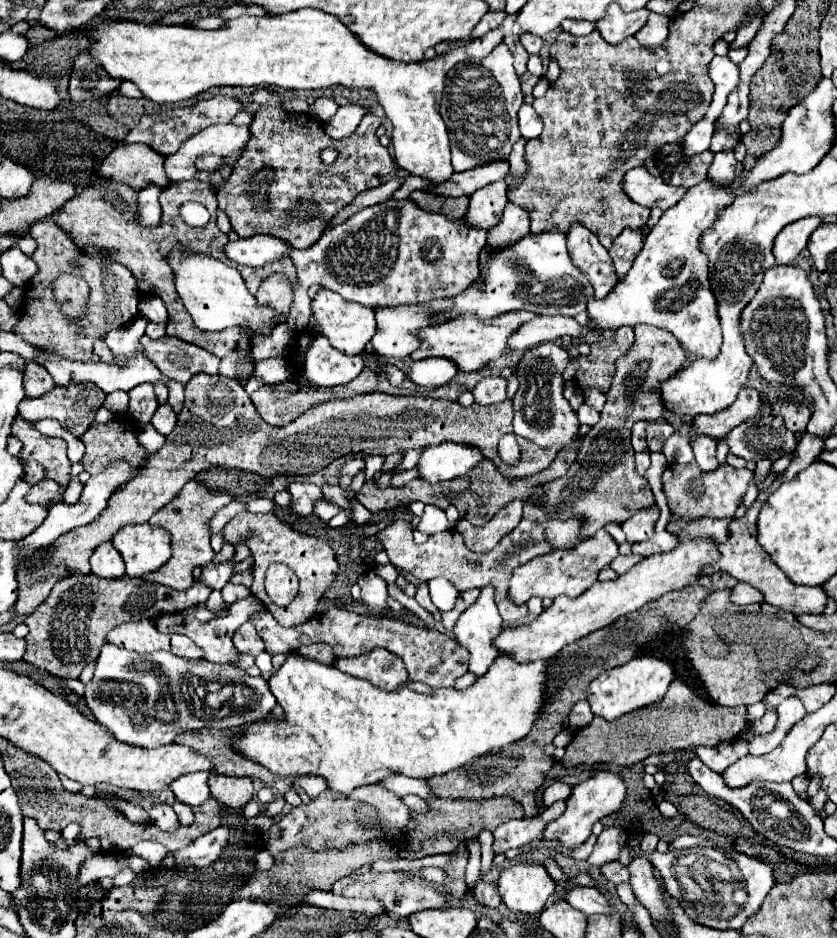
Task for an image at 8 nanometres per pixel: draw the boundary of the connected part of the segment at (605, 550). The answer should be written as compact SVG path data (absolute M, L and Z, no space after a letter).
M598 530L590 540L582 542L580 546L574 546L572 550L556 550L516 568L510 580L510 598L516 604L524 604L532 596L556 598L566 594L576 598L596 582L598 572L604 566L608 566L616 556L618 556L618 544L614 542L614 538L606 530Z

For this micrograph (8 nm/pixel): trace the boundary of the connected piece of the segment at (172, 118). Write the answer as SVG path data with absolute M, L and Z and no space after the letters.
M214 96L210 100L196 102L188 108L176 108L176 110L166 110L166 112L152 114L152 116L142 116L140 122L128 132L128 136L122 142L124 144L146 144L158 154L170 156L170 154L176 154L182 142L188 140L190 136L214 124L228 124L240 110L242 110L242 104L238 100L228 98L228 96Z

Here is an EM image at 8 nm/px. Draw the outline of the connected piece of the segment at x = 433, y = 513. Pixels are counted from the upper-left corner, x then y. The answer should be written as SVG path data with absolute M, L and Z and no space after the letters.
M426 506L422 518L420 518L418 526L416 526L416 530L424 532L424 534L428 534L428 536L432 536L432 534L436 534L436 532L452 530L452 528L454 528L454 524L448 522L446 514L444 514L442 510L436 510L436 506Z

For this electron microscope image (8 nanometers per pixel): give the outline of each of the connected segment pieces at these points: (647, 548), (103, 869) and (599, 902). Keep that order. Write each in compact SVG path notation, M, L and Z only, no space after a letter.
M662 492L656 494L656 504L660 506L660 518L656 522L656 532L652 538L644 540L644 542L638 542L638 544L632 544L632 554L638 554L638 556L652 556L652 554L660 554L660 552L670 552L678 546L678 536L666 532L666 526L664 522L670 520L670 514L668 514L668 506L666 506L666 498Z
M100 852L100 854L94 854L92 858L88 858L82 866L82 872L80 872L80 880L78 880L78 886L86 886L102 876L110 876L114 878L120 870L125 866L124 863L118 861L116 856L112 854L106 854L106 852Z
M592 886L588 888L574 888L568 892L566 900L576 908L582 910L584 914L610 914L612 906L608 904L608 900L604 896L600 896L600 892Z

